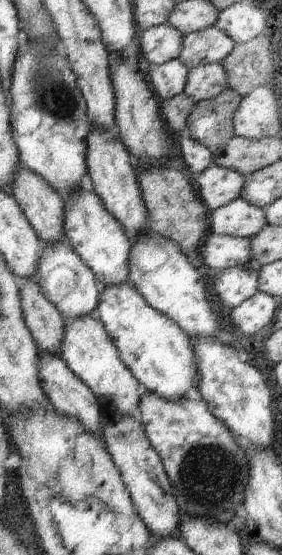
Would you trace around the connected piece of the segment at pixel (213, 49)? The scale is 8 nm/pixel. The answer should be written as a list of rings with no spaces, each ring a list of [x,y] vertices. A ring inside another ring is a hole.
[[[216,25],[183,37],[179,59],[189,68],[221,63],[236,43]]]

